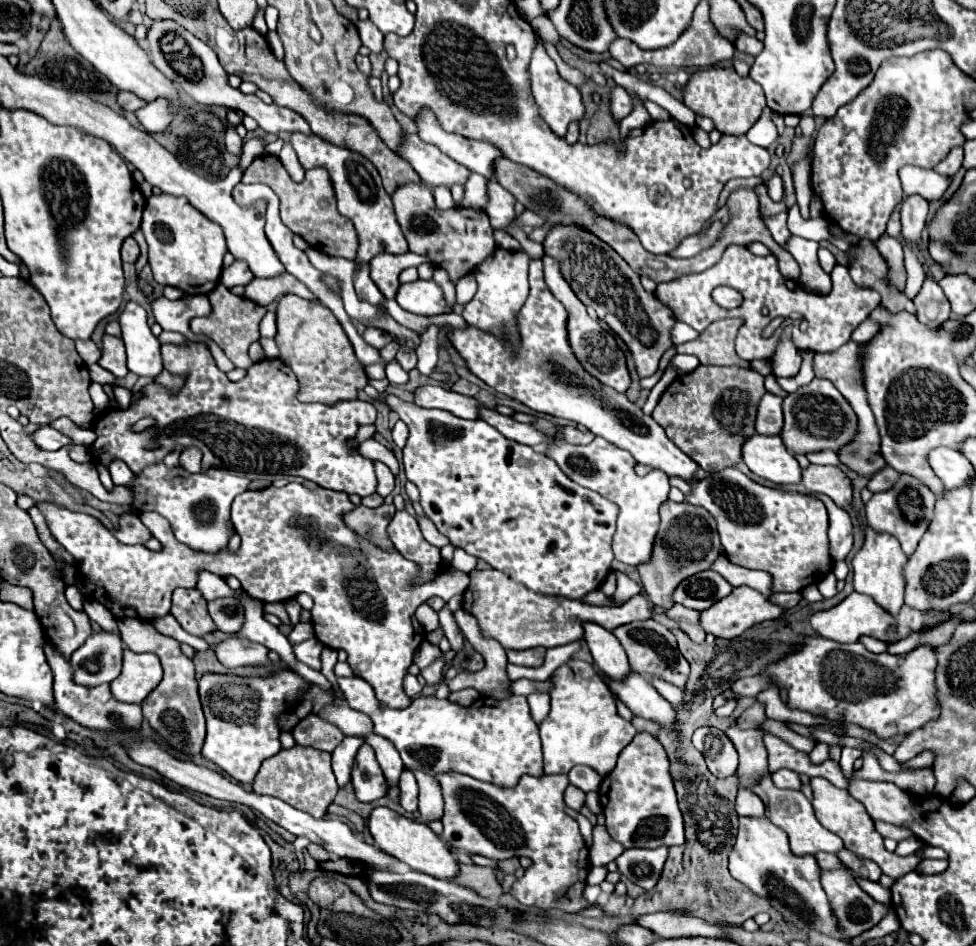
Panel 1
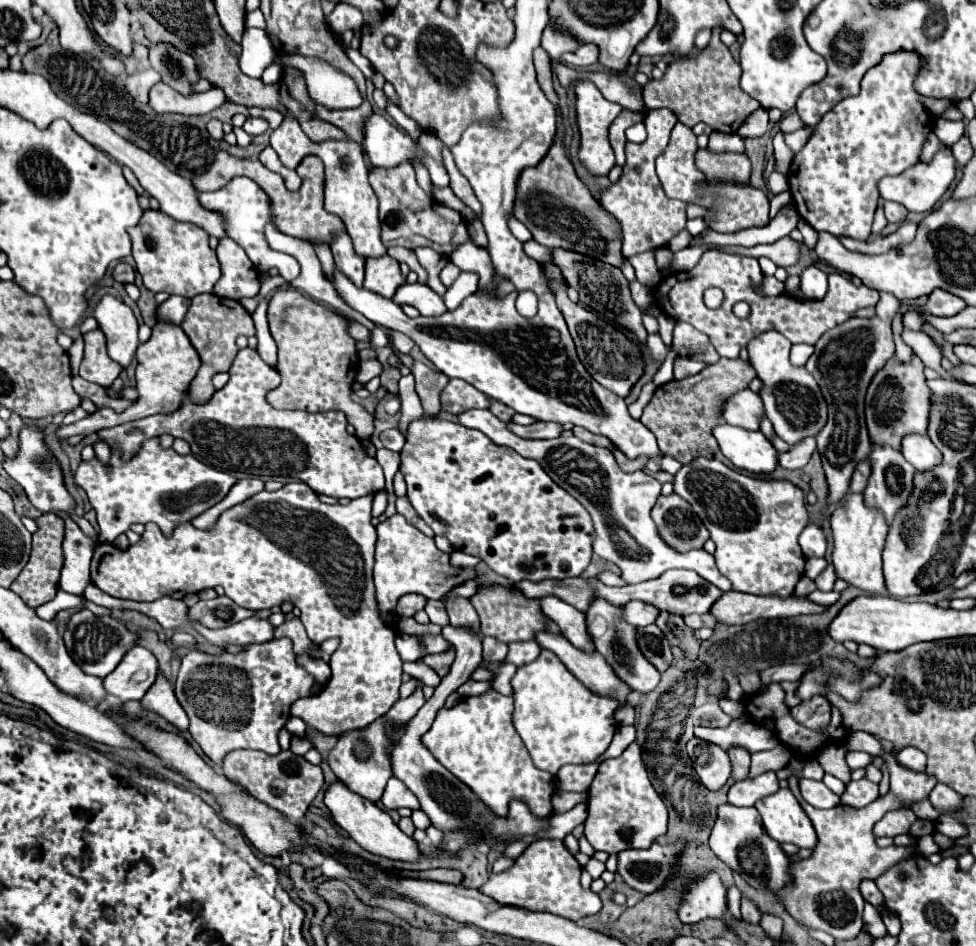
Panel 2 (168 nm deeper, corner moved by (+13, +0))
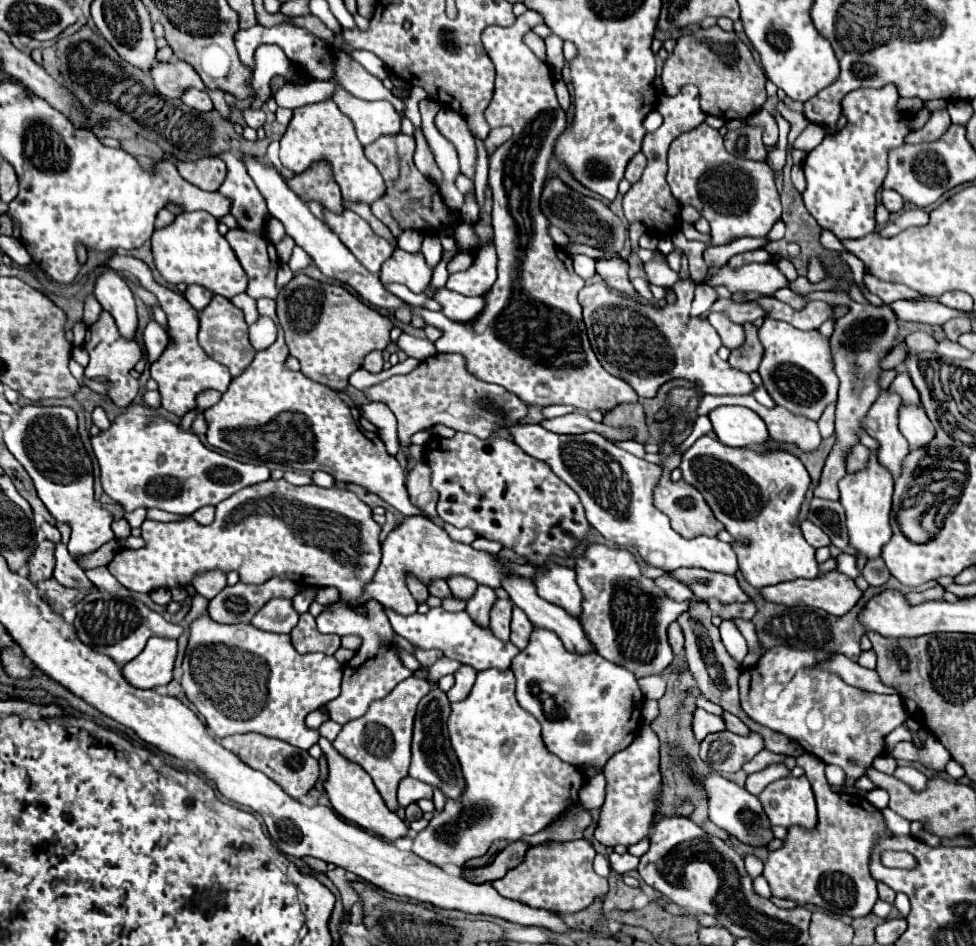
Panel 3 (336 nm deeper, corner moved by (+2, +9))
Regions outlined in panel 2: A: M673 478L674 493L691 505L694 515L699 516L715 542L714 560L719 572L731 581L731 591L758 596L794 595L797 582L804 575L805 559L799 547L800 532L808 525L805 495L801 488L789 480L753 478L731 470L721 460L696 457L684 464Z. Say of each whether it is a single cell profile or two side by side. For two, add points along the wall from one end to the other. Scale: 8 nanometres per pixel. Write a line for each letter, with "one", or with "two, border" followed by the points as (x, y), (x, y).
A: one

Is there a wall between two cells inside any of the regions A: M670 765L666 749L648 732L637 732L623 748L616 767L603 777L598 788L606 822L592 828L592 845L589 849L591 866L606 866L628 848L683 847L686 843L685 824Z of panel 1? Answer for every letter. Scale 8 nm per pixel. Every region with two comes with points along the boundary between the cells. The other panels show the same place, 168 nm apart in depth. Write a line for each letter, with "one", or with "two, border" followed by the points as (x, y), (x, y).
A: two, border (605, 825), (607, 831), (624, 849)

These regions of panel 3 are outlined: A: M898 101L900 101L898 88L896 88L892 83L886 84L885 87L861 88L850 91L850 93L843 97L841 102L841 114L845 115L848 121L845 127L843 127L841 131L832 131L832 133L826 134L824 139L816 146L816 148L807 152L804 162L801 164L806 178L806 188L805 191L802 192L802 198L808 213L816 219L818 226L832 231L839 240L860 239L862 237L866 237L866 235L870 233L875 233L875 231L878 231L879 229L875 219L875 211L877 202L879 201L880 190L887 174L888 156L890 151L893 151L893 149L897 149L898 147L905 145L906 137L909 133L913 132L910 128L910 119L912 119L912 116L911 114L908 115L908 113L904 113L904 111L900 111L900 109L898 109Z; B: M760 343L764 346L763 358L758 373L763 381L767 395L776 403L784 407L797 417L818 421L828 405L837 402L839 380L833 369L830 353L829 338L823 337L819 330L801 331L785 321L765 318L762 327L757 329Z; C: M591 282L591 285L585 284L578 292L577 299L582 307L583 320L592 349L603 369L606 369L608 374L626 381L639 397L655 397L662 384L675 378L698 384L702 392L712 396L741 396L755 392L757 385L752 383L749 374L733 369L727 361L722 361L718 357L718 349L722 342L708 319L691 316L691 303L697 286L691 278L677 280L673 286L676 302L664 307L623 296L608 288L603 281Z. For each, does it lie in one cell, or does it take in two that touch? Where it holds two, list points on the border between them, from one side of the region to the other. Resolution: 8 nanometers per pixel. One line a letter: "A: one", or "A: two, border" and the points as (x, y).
A: one
B: one
C: one

